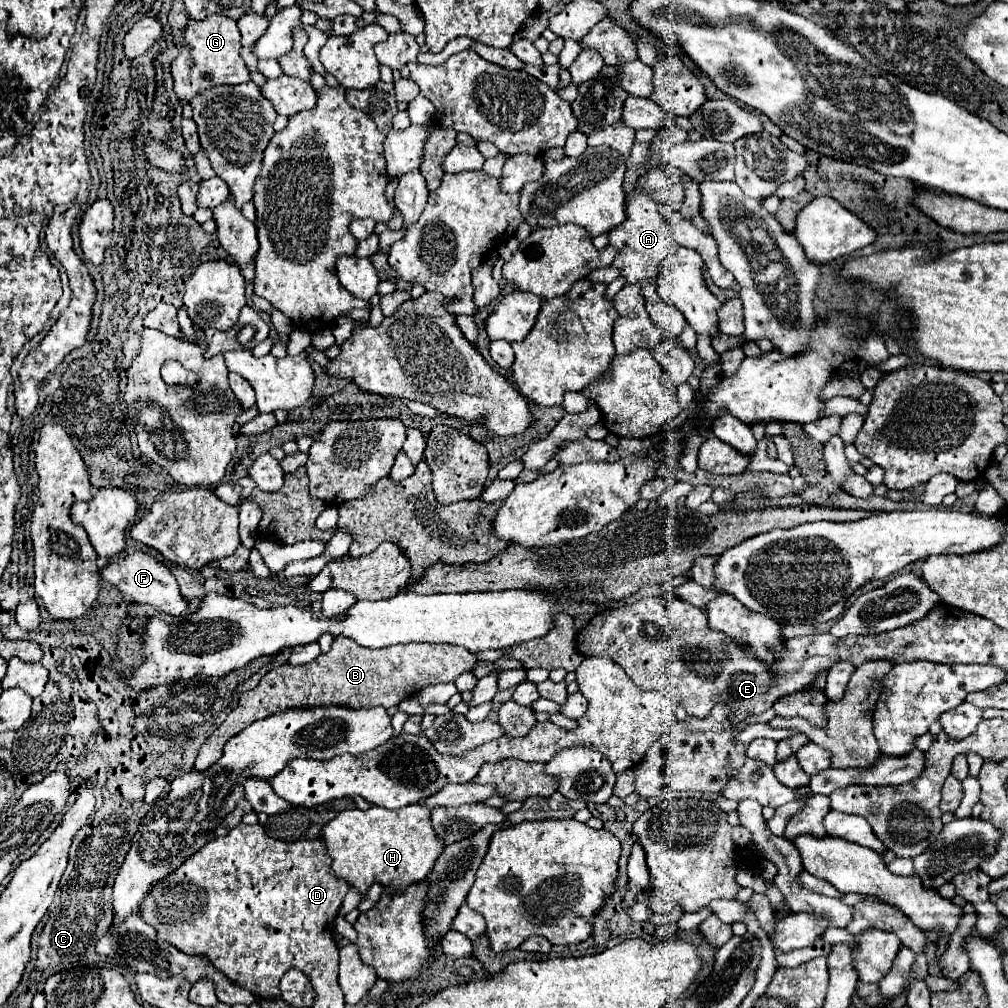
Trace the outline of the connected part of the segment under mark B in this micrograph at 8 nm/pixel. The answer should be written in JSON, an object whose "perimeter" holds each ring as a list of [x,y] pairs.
{"perimeter":[[[334,637],[328,653],[318,655],[306,665],[280,665],[268,671],[260,683],[244,693],[236,709],[224,719],[224,723],[202,743],[194,769],[204,771],[222,757],[224,743],[246,729],[252,721],[264,719],[268,715],[286,711],[286,709],[308,709],[308,707],[328,707],[340,705],[350,709],[364,707],[384,707],[390,709],[402,699],[416,695],[428,685],[450,683],[460,673],[466,673],[474,667],[476,655],[462,647],[454,645],[432,645],[432,643],[408,643],[394,645],[384,649],[368,649],[356,645],[348,637]]]}

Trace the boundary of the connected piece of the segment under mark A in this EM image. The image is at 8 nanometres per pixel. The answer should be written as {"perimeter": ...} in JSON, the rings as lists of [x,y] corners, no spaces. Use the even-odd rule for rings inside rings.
{"perimeter":[[[636,185],[626,209],[626,221],[614,227],[614,231],[610,233],[610,245],[620,249],[612,265],[620,269],[620,277],[626,279],[626,285],[656,277],[662,259],[678,251],[678,243],[674,243],[674,239],[670,237],[670,229],[666,227],[666,221],[658,215],[658,205]]]}

